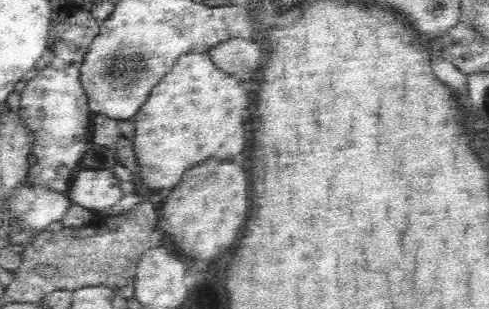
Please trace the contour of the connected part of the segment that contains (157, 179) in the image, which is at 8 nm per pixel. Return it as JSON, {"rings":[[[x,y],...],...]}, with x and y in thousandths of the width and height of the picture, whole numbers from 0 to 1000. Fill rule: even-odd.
{"rings":[[[423,172],[370,178],[358,217],[329,256],[329,269],[309,294],[305,320],[274,372],[272,476],[288,592],[305,612],[354,612],[366,592],[370,566],[382,547],[391,547],[395,528],[419,515],[472,515],[489,502],[505,456],[497,417],[497,366],[505,353],[509,353],[505,294],[489,275],[481,249],[468,249],[448,223],[440,230],[440,204],[431,204],[431,184]]]}

